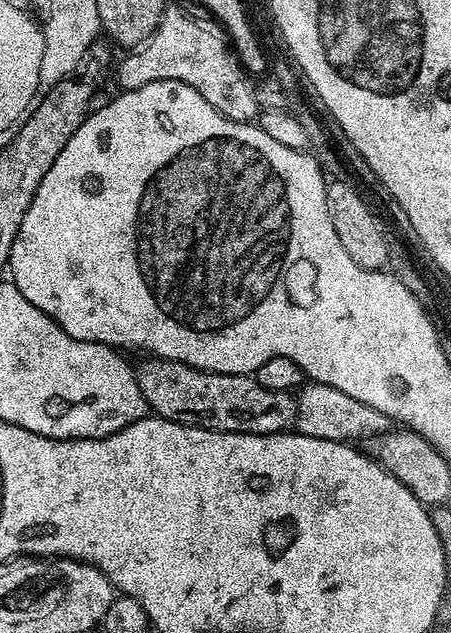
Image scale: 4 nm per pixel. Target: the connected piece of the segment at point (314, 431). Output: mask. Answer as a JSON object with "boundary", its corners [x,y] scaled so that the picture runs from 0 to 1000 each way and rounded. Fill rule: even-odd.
{"boundary":[[[685,602],[667,610],[656,622],[652,673],[663,684],[678,689],[789,701],[831,686],[854,686],[858,679],[871,678],[874,668],[867,660],[838,651],[838,645],[820,645],[820,638],[803,638],[803,632],[785,632],[785,626],[767,626],[767,619],[749,619],[749,613],[732,613],[732,607]]]}

